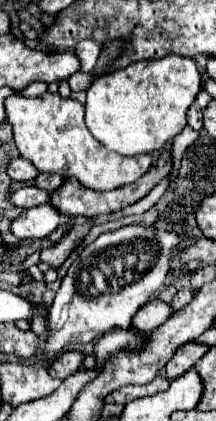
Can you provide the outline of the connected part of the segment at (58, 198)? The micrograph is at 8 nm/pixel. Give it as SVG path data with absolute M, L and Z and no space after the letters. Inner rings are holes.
M163 149L161 151L161 157L157 159L155 167L151 165L151 169L141 177L137 179L135 183L129 183L125 187L117 187L113 191L93 191L93 189L87 189L87 187L81 187L81 183L77 183L77 179L65 179L65 183L53 191L51 195L51 203L53 207L57 207L63 215L83 215L83 217L97 217L97 215L103 215L103 213L113 213L113 211L121 211L123 207L127 205L133 205L137 203L139 199L143 199L161 179L165 179L169 173L171 173L171 167L173 167L173 153L169 149Z

